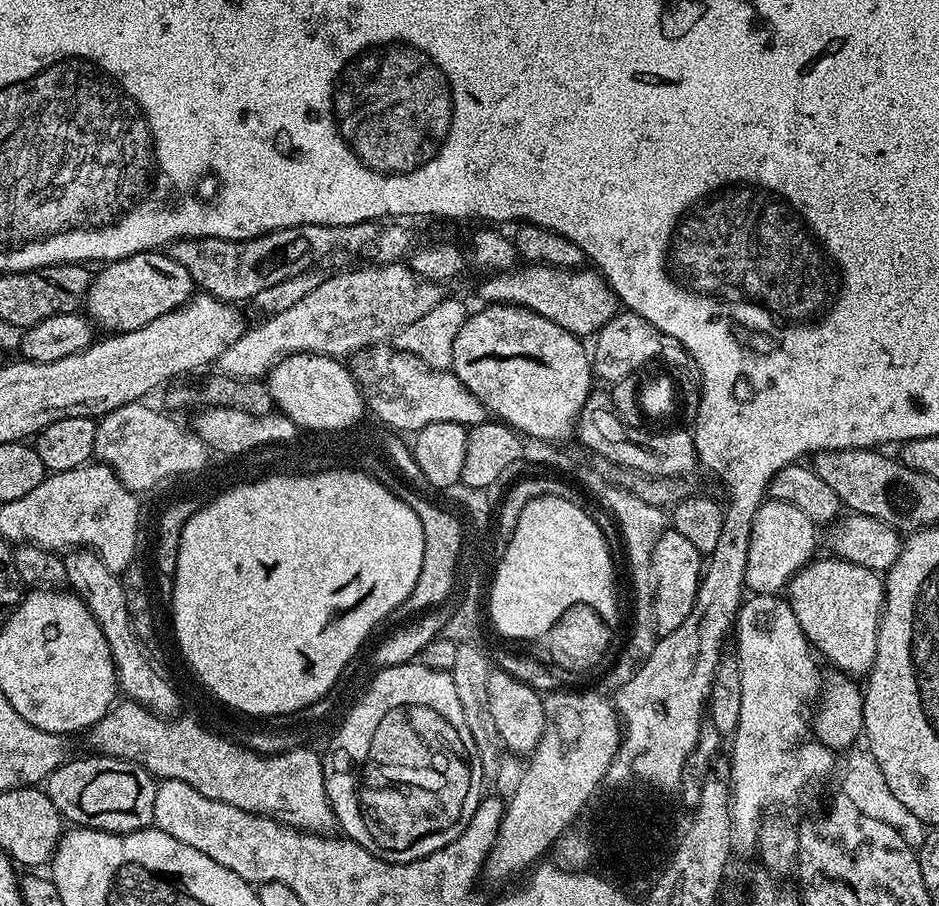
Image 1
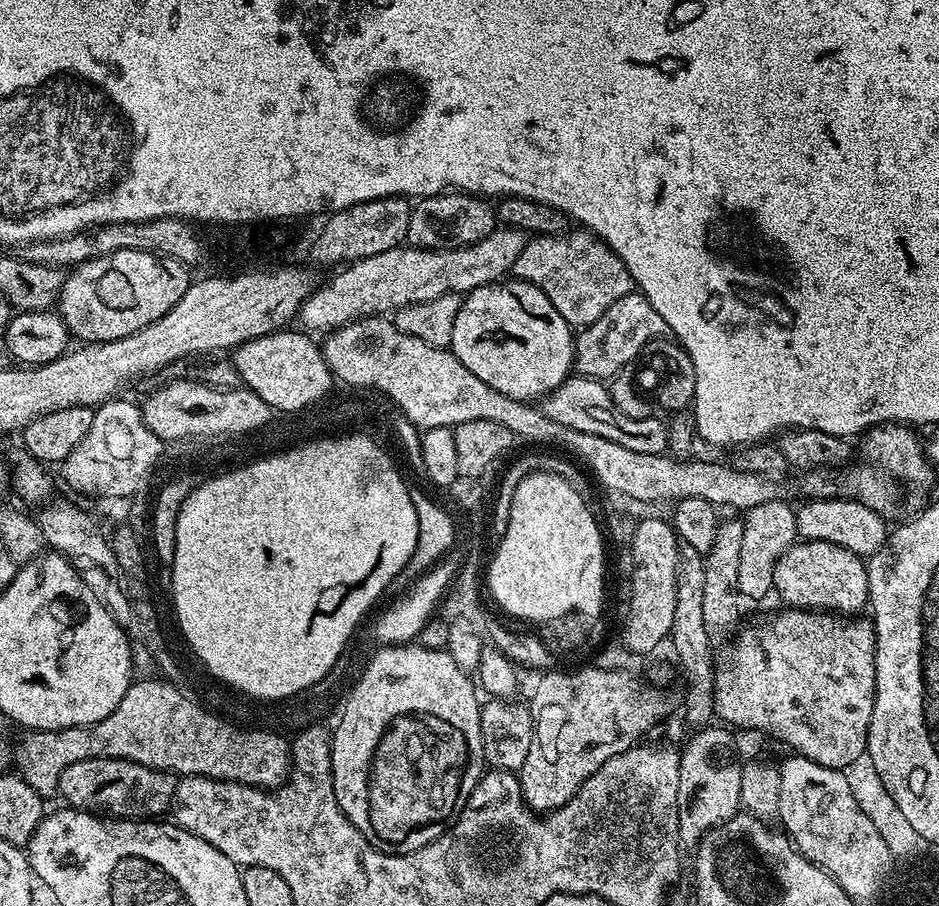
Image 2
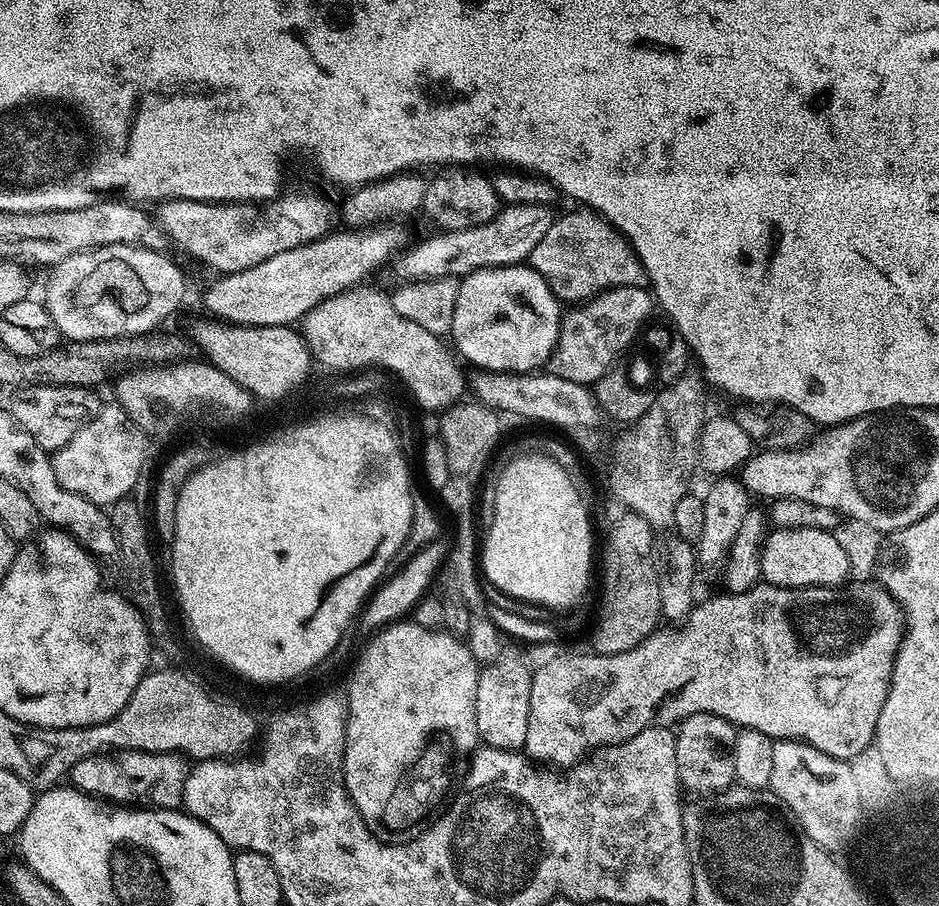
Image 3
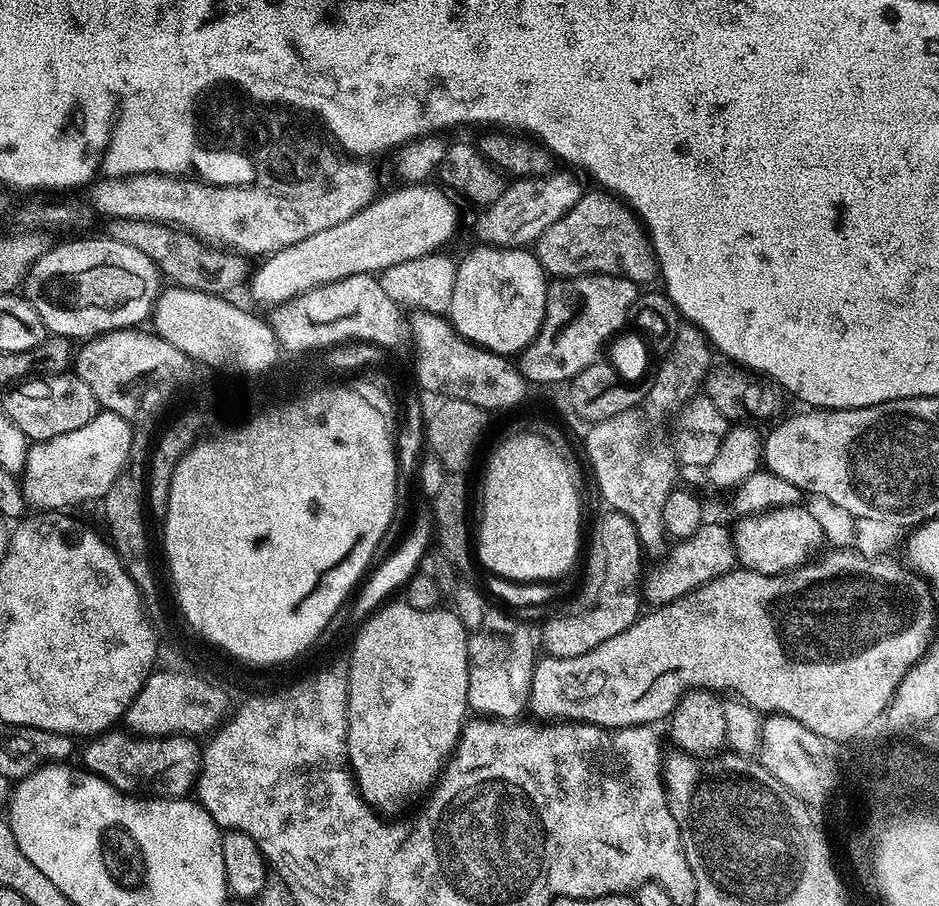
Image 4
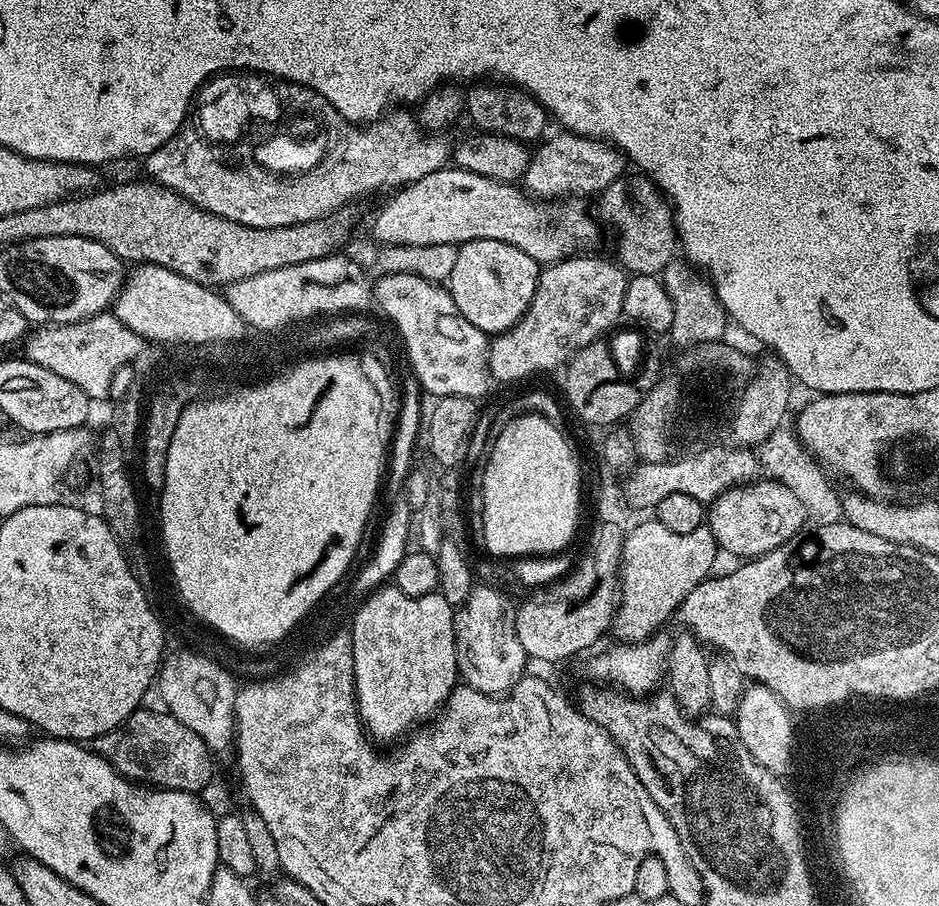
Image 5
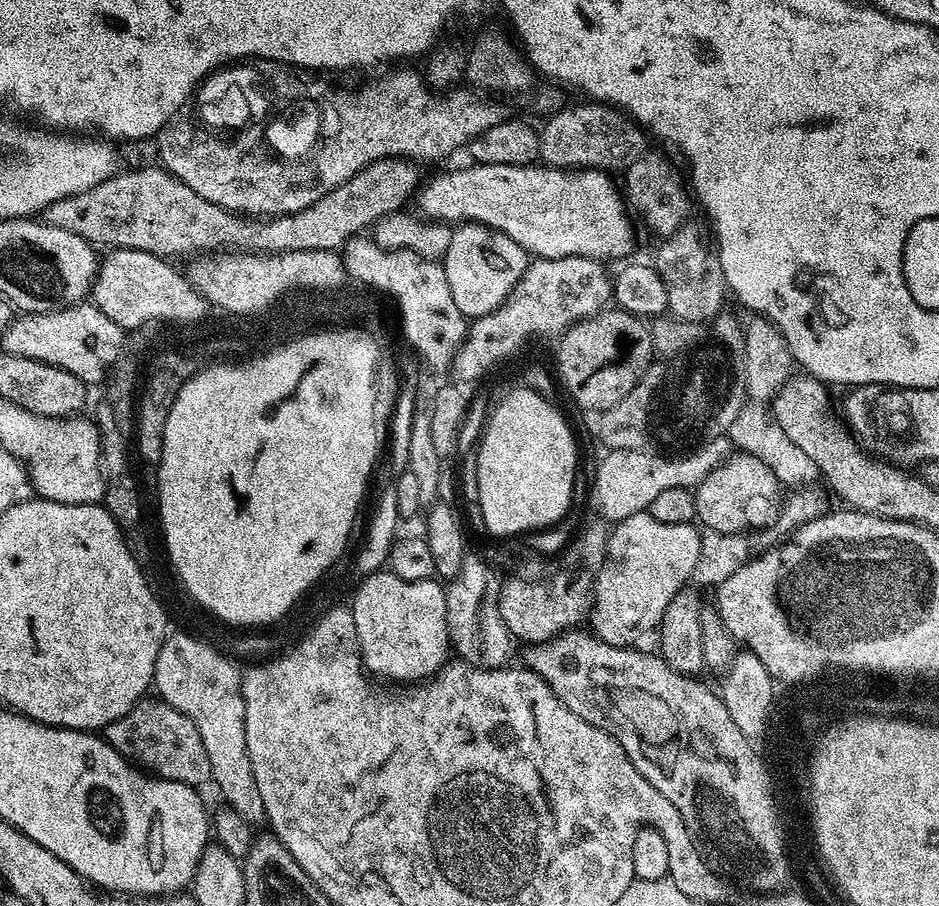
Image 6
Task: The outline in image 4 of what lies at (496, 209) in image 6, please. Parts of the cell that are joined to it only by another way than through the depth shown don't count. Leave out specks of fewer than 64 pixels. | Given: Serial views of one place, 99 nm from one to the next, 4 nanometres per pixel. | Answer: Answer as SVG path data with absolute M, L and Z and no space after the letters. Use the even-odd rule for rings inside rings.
M405 183L400 186L404 188L396 188L385 196L383 193L361 212L346 218L346 222L338 222L330 230L318 230L318 234L310 234L310 238L269 255L257 272L255 269L250 285L262 299L269 300L269 305L275 306L323 284L354 274L379 274L390 266L398 266L398 262L441 251L456 232L456 204L443 187L433 184Z

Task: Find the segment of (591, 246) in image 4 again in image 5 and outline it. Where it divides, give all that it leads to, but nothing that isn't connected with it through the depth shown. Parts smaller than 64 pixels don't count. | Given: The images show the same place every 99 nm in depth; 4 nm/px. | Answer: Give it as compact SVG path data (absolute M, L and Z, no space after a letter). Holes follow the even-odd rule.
M622 175L598 193L598 220L616 239L615 259L620 267L629 274L654 276L663 273L664 267L672 263L678 252L674 209L647 176L635 175Z

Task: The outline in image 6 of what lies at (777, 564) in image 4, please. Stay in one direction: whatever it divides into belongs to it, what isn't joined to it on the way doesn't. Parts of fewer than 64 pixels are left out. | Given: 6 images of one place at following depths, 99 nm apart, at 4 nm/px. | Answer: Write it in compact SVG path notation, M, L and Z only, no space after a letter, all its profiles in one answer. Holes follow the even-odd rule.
M733 451L717 466L713 472L706 474L701 484L694 489L696 497L696 520L704 523L707 531L718 532L722 535L744 534L747 528L764 528L767 524L775 525L782 511L782 484L774 473L767 468L766 463L758 457L751 456L743 451Z

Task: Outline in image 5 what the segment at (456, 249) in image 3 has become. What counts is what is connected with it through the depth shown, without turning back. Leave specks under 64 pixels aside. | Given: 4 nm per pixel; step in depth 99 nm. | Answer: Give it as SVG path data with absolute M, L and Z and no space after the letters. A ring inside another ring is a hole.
M560 130L557 133L557 136L550 137L549 135L539 145L541 148L535 149L530 166L524 175L523 187L533 197L588 198L591 192L592 195L598 194L603 188L610 186L610 182L625 175L626 157L624 153L609 144L607 140L579 136L577 132L567 130Z

